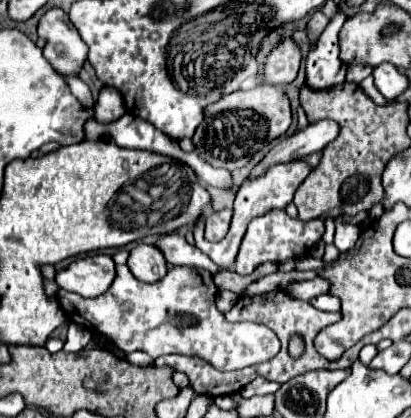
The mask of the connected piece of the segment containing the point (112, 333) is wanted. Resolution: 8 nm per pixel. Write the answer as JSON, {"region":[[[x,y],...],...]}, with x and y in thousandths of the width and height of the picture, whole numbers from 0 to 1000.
{"region":[[[285,636],[270,689],[236,713],[202,713],[158,694],[139,699],[144,727],[168,770],[197,775],[221,794],[255,799],[299,842],[353,842],[367,856],[397,847],[474,847],[528,885],[586,885],[659,861],[684,823],[664,789],[640,775],[557,775],[523,732],[528,684],[518,660],[489,656],[465,636],[421,636],[401,665],[348,679],[309,636]]]}

